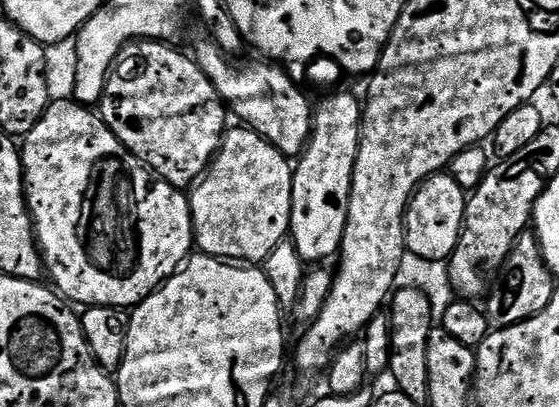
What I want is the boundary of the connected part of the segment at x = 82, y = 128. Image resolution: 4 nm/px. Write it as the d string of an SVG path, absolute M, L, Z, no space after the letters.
M75 99L53 100L49 103L44 117L31 128L22 140L22 159L24 161L24 186L28 202L28 213L32 216L32 224L36 228L36 243L40 246L40 255L44 258L47 279L56 283L56 288L68 300L79 306L110 306L131 310L141 304L150 294L157 292L174 273L179 272L188 257L194 252L194 233L192 230L192 205L189 197L170 182L161 180L155 172L151 172L119 137L115 136L104 124L104 117L91 107L77 104Z

